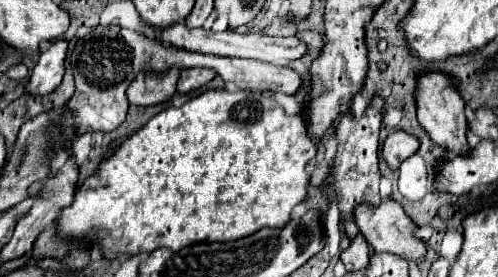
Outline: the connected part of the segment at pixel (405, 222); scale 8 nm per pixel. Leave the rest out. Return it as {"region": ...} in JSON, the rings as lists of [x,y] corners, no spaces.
{"region":[[[387,197],[379,205],[357,205],[353,209],[353,219],[359,227],[359,233],[367,239],[373,251],[403,255],[407,261],[419,261],[425,255],[425,243],[415,235],[417,225],[407,217],[405,209],[397,201]]]}

